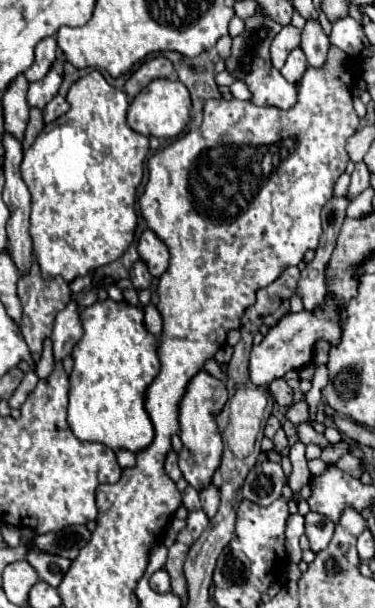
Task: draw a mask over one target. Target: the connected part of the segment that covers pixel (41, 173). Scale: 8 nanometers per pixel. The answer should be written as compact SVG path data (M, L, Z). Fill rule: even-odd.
M92 70L74 82L66 94L66 100L70 110L56 122L42 128L34 140L34 146L30 146L24 154L20 170L32 194L30 236L34 240L32 250L40 264L42 278L62 276L66 282L72 282L90 270L118 260L132 244L136 230L136 188L142 180L144 160L150 146L146 136L134 132L126 124L126 92L110 86L98 70Z

